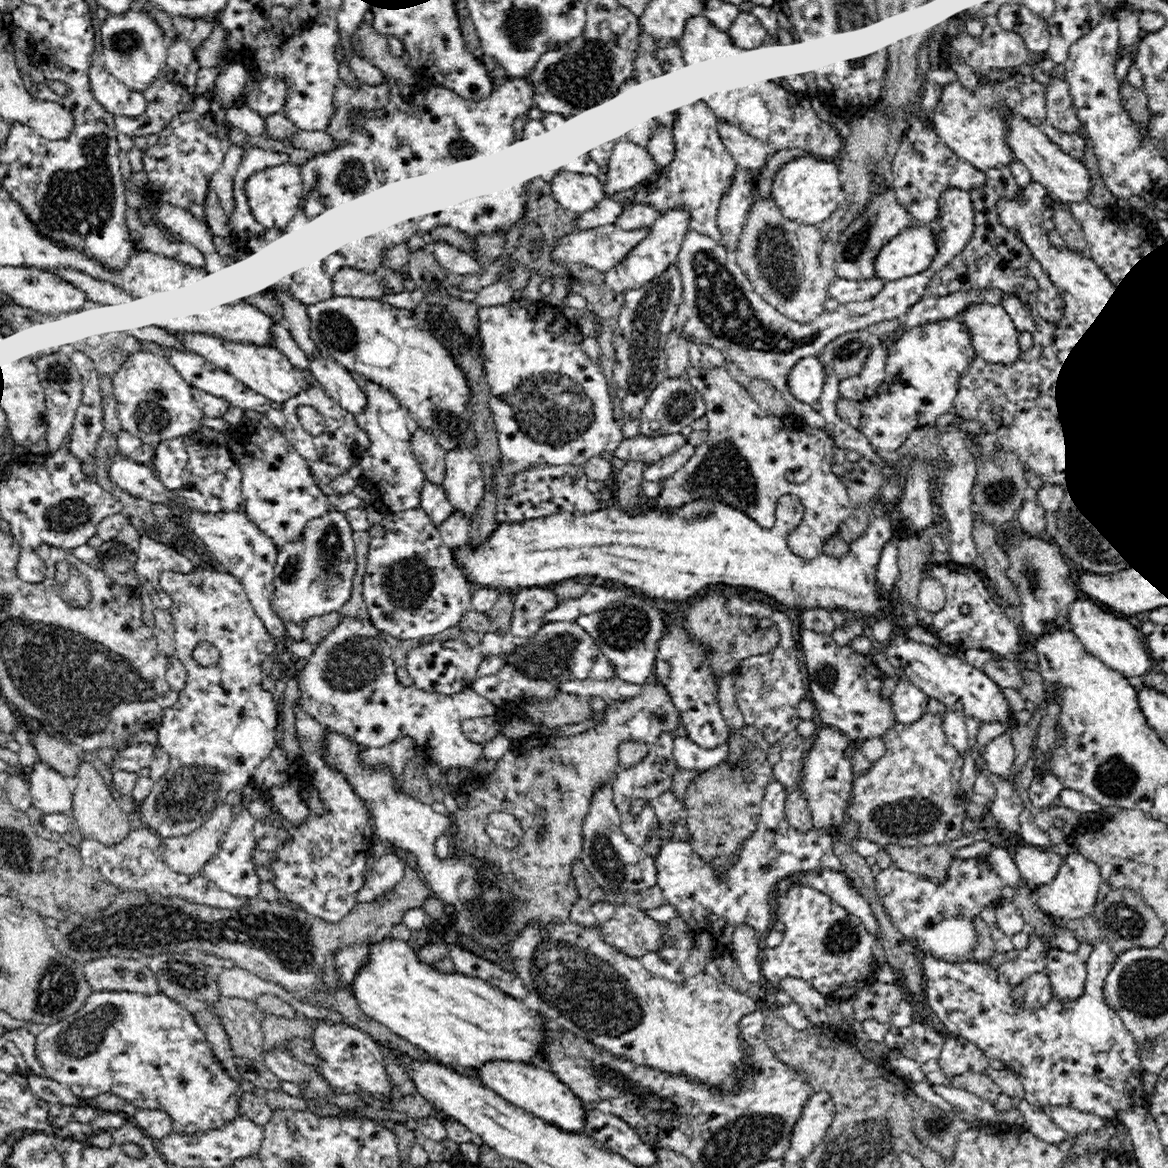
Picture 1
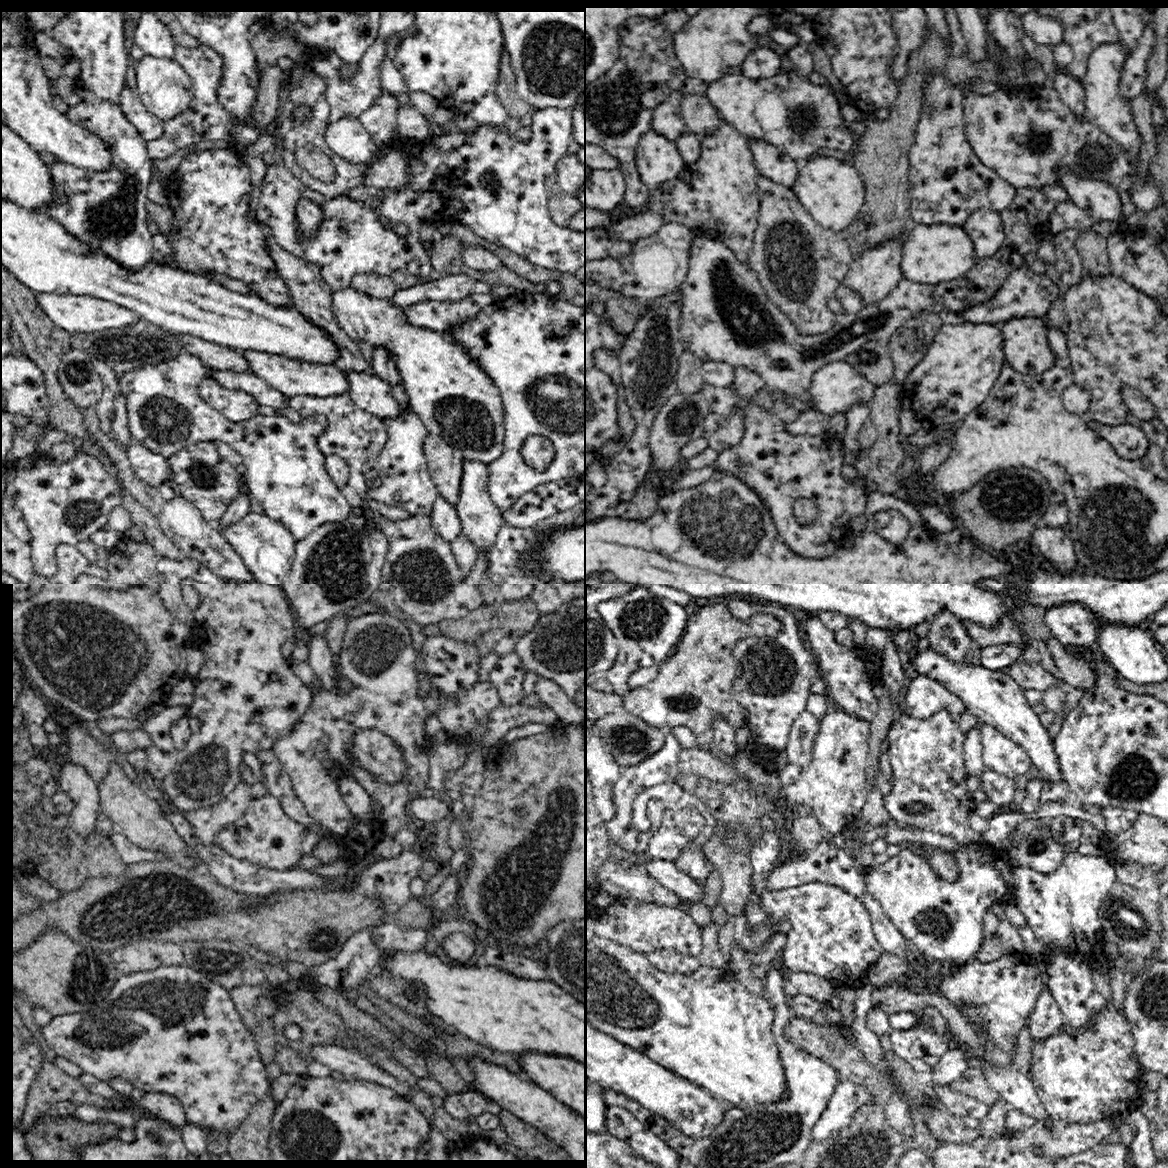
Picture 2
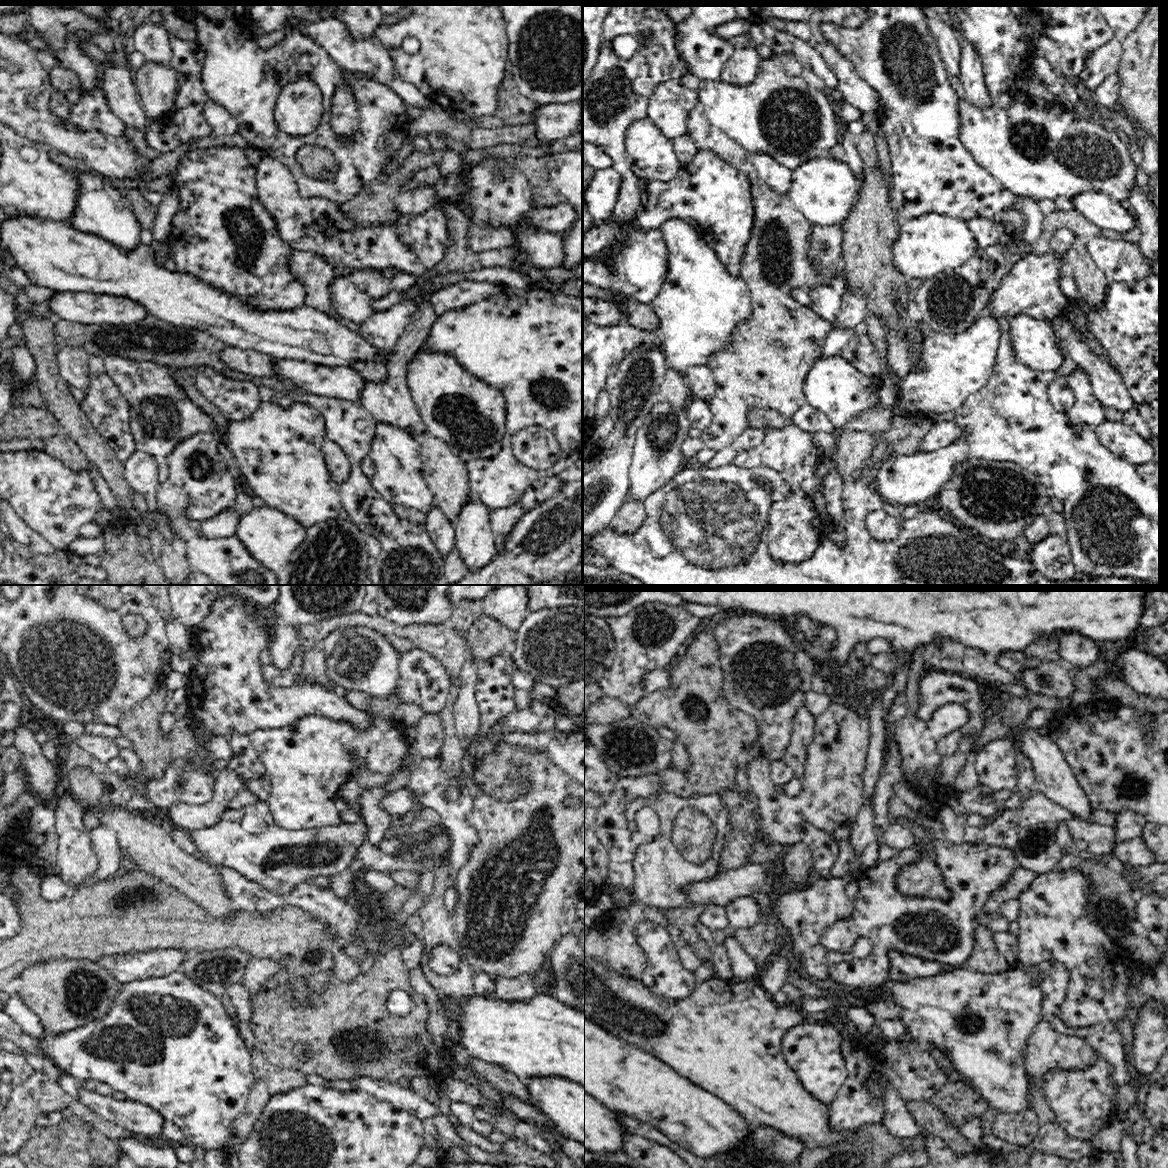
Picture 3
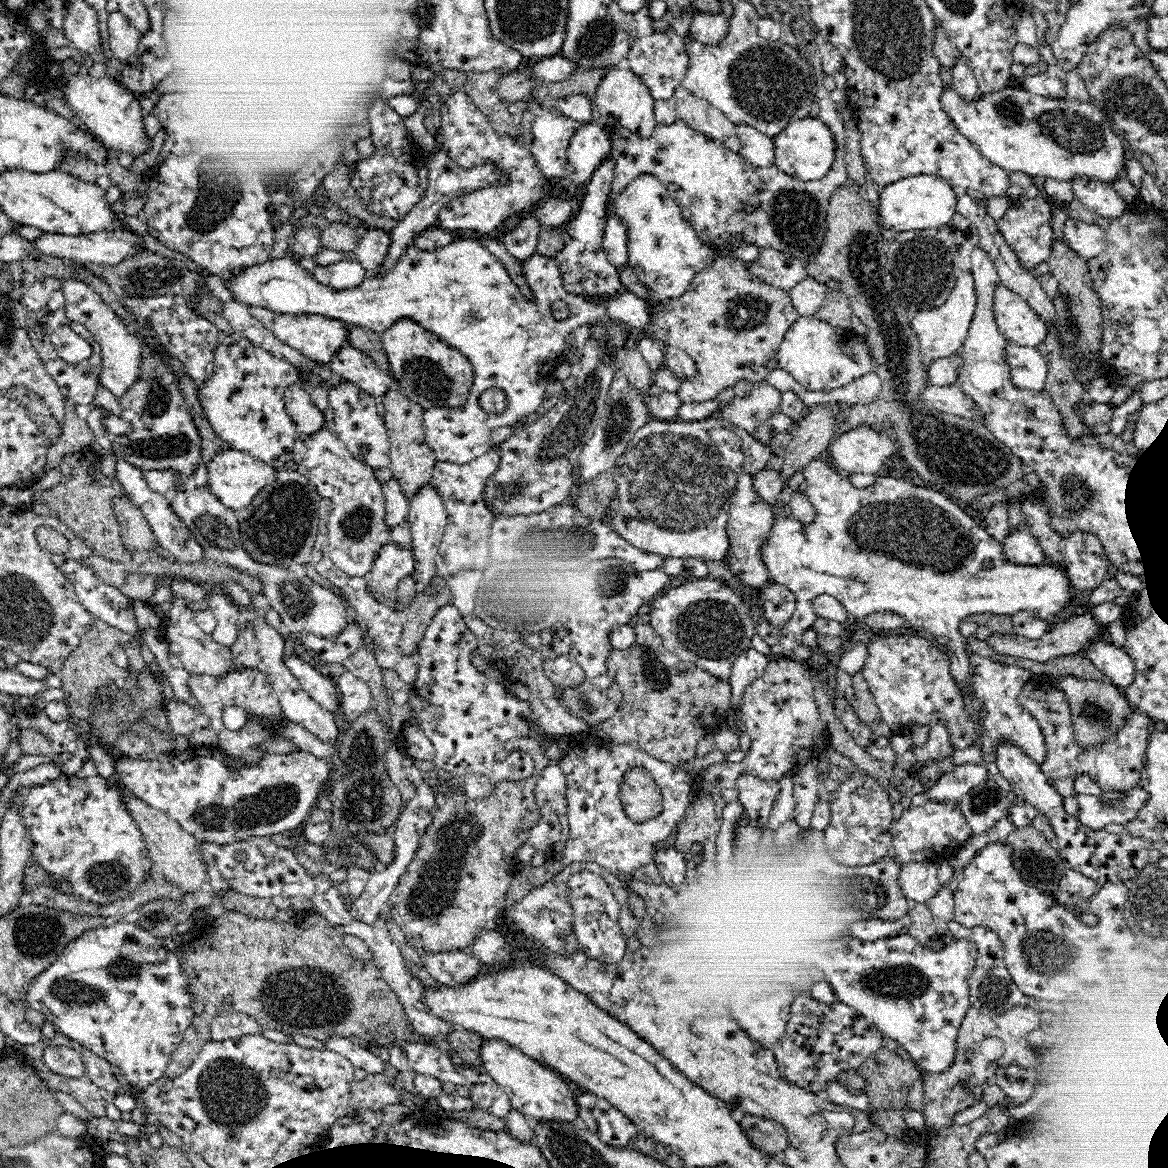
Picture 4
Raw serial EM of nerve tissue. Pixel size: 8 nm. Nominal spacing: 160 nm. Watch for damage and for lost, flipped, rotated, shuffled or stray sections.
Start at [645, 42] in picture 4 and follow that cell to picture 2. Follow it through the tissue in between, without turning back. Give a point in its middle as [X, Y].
[667, 119]

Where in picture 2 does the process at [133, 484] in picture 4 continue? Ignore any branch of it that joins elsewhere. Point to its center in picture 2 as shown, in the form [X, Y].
[151, 470]

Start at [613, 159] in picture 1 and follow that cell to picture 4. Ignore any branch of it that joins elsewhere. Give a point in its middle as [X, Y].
[623, 101]

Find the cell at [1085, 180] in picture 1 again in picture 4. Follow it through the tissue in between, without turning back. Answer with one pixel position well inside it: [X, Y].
[1099, 197]

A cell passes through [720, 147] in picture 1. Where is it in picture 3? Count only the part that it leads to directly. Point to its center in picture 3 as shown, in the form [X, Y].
[716, 199]

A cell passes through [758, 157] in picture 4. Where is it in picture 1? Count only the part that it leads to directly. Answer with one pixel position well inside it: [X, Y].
[748, 153]

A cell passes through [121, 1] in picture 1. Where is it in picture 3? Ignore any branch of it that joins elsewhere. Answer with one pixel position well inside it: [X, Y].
[153, 40]

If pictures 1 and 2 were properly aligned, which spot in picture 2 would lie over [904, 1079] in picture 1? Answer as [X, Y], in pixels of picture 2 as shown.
[913, 1081]

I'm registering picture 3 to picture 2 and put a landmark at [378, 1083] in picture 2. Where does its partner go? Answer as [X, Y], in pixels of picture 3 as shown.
[364, 1093]

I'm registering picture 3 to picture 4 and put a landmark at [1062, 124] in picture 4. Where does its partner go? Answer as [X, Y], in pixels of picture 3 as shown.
[1087, 153]

